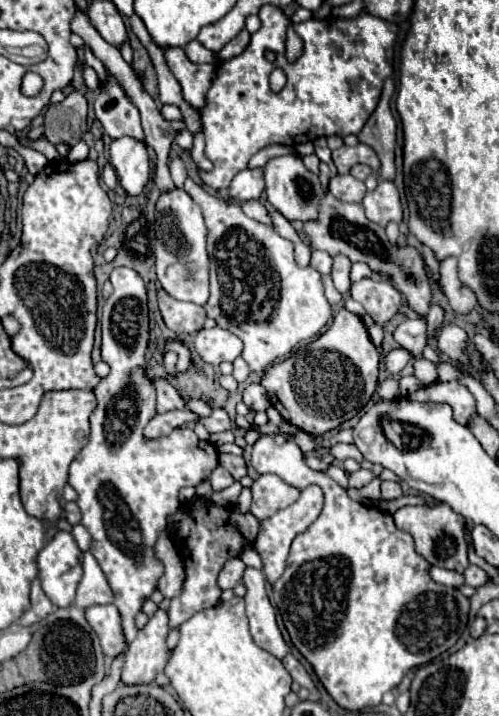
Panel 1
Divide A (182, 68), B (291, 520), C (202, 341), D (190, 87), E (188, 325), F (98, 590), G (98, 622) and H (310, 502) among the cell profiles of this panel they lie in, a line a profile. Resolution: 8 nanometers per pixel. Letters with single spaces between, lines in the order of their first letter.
A D
B H
C
E
F
G

